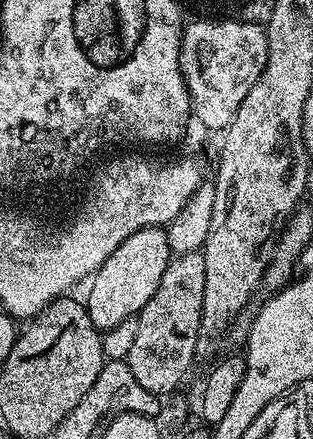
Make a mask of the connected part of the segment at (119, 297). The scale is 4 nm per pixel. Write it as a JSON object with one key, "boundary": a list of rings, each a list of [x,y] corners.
{"boundary":[[[161,226],[142,227],[142,231],[134,231],[134,235],[122,242],[90,278],[86,296],[90,323],[94,323],[98,330],[107,331],[118,327],[122,319],[136,317],[142,307],[150,303],[154,291],[158,291],[158,283],[162,283],[162,275],[166,275],[166,267],[173,256],[168,234]]]}

